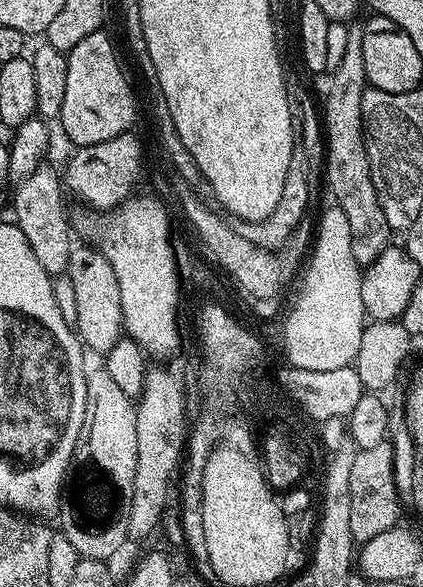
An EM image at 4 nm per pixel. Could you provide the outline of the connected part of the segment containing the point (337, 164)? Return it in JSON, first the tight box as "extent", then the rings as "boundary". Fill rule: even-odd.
{"extent":[316,25,392,268],"boundary":[[[354,25],[348,29],[348,44],[344,44],[344,56],[340,56],[340,64],[317,79],[316,98],[320,103],[320,122],[324,127],[324,186],[326,190],[330,189],[334,197],[331,199],[348,219],[348,228],[352,232],[352,256],[359,268],[365,268],[372,265],[391,245],[392,231],[388,220],[384,220],[384,208],[380,208],[376,186],[372,184],[370,175],[366,136],[362,129],[362,97],[368,89],[368,83],[364,72],[362,27]]]}

